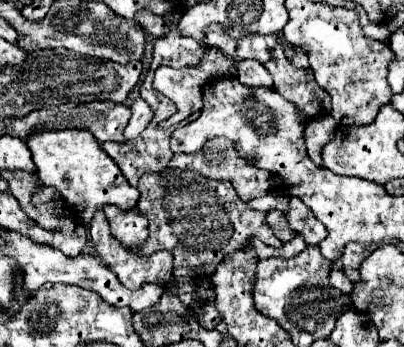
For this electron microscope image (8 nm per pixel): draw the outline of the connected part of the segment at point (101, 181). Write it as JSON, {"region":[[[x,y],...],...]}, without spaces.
{"region":[[[49,130],[33,134],[27,142],[33,162],[37,166],[39,180],[43,184],[55,186],[65,198],[67,206],[83,220],[91,222],[91,206],[115,204],[121,210],[133,210],[139,200],[139,190],[129,186],[119,170],[119,166],[101,150],[101,144],[87,130]]]}

